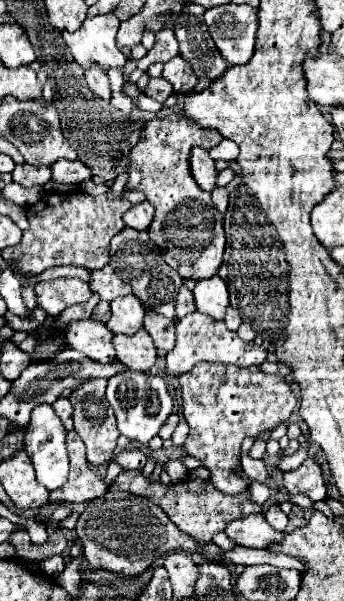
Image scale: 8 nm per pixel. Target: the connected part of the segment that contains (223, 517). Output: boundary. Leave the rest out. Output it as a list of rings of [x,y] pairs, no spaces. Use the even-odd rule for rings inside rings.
[[[124,470],[110,484],[110,490],[112,492],[124,490],[130,494],[144,494],[148,500],[156,502],[182,532],[188,532],[198,542],[210,542],[216,532],[224,532],[226,524],[236,520],[236,518],[263,512],[262,506],[256,506],[254,502],[250,502],[248,492],[242,492],[240,496],[226,496],[226,494],[218,492],[209,480],[191,479],[190,477],[186,477],[182,484],[176,484],[176,486],[166,490],[160,486],[160,482],[150,486],[150,480],[144,478],[140,470]],[[194,480],[200,480],[200,482],[194,482]]]

